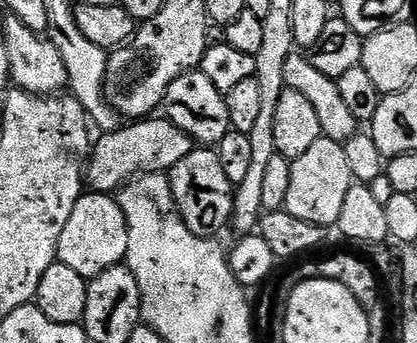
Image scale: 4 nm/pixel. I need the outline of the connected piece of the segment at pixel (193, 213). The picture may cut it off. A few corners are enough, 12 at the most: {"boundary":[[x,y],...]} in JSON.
{"boundary":[[195,147],[169,169],[180,218],[217,237],[234,214],[235,185],[217,151]]}

